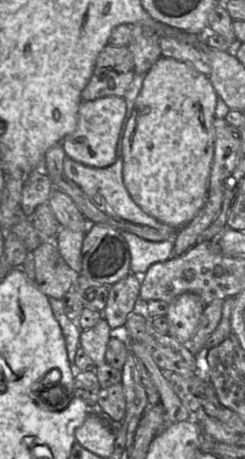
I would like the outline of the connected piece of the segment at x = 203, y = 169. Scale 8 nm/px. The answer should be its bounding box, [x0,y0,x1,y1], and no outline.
[122,56,217,229]

